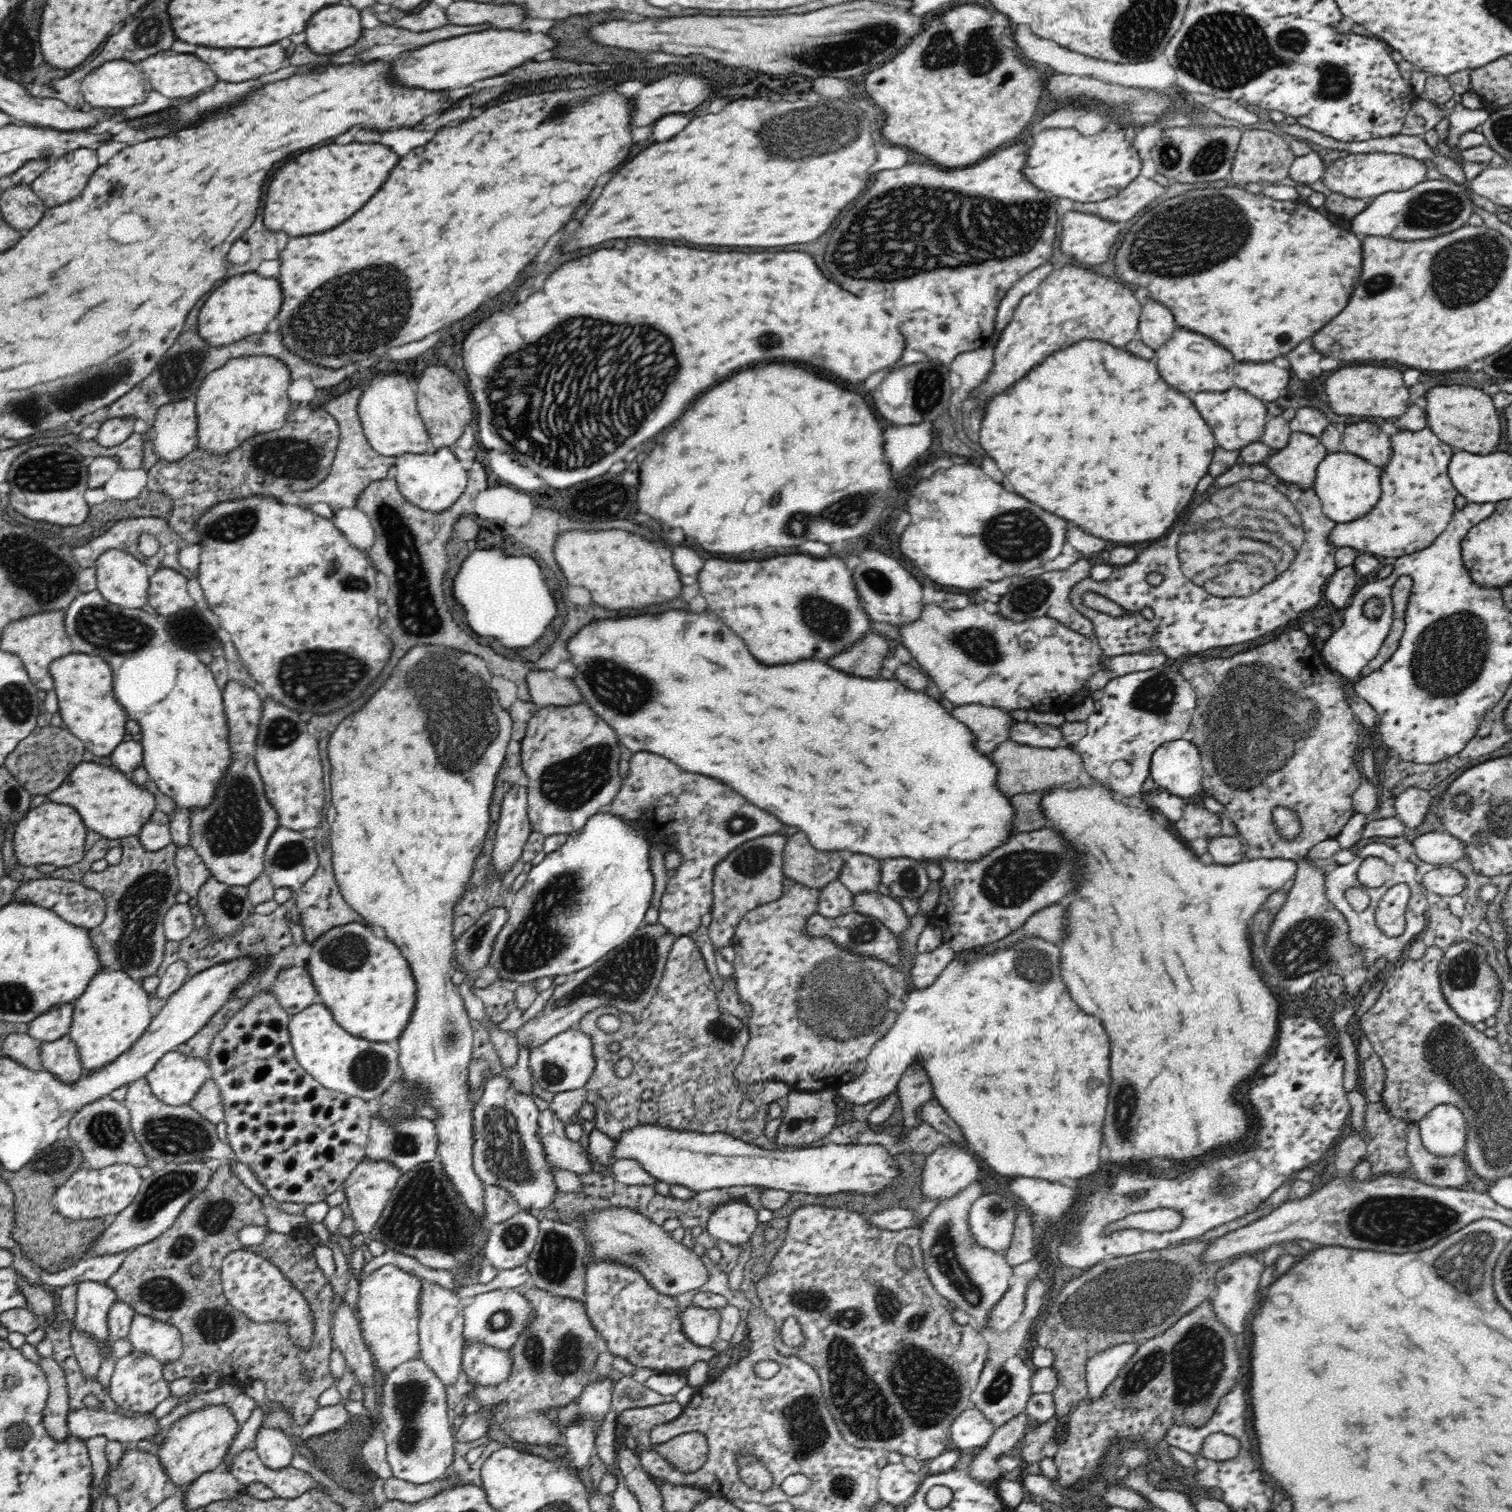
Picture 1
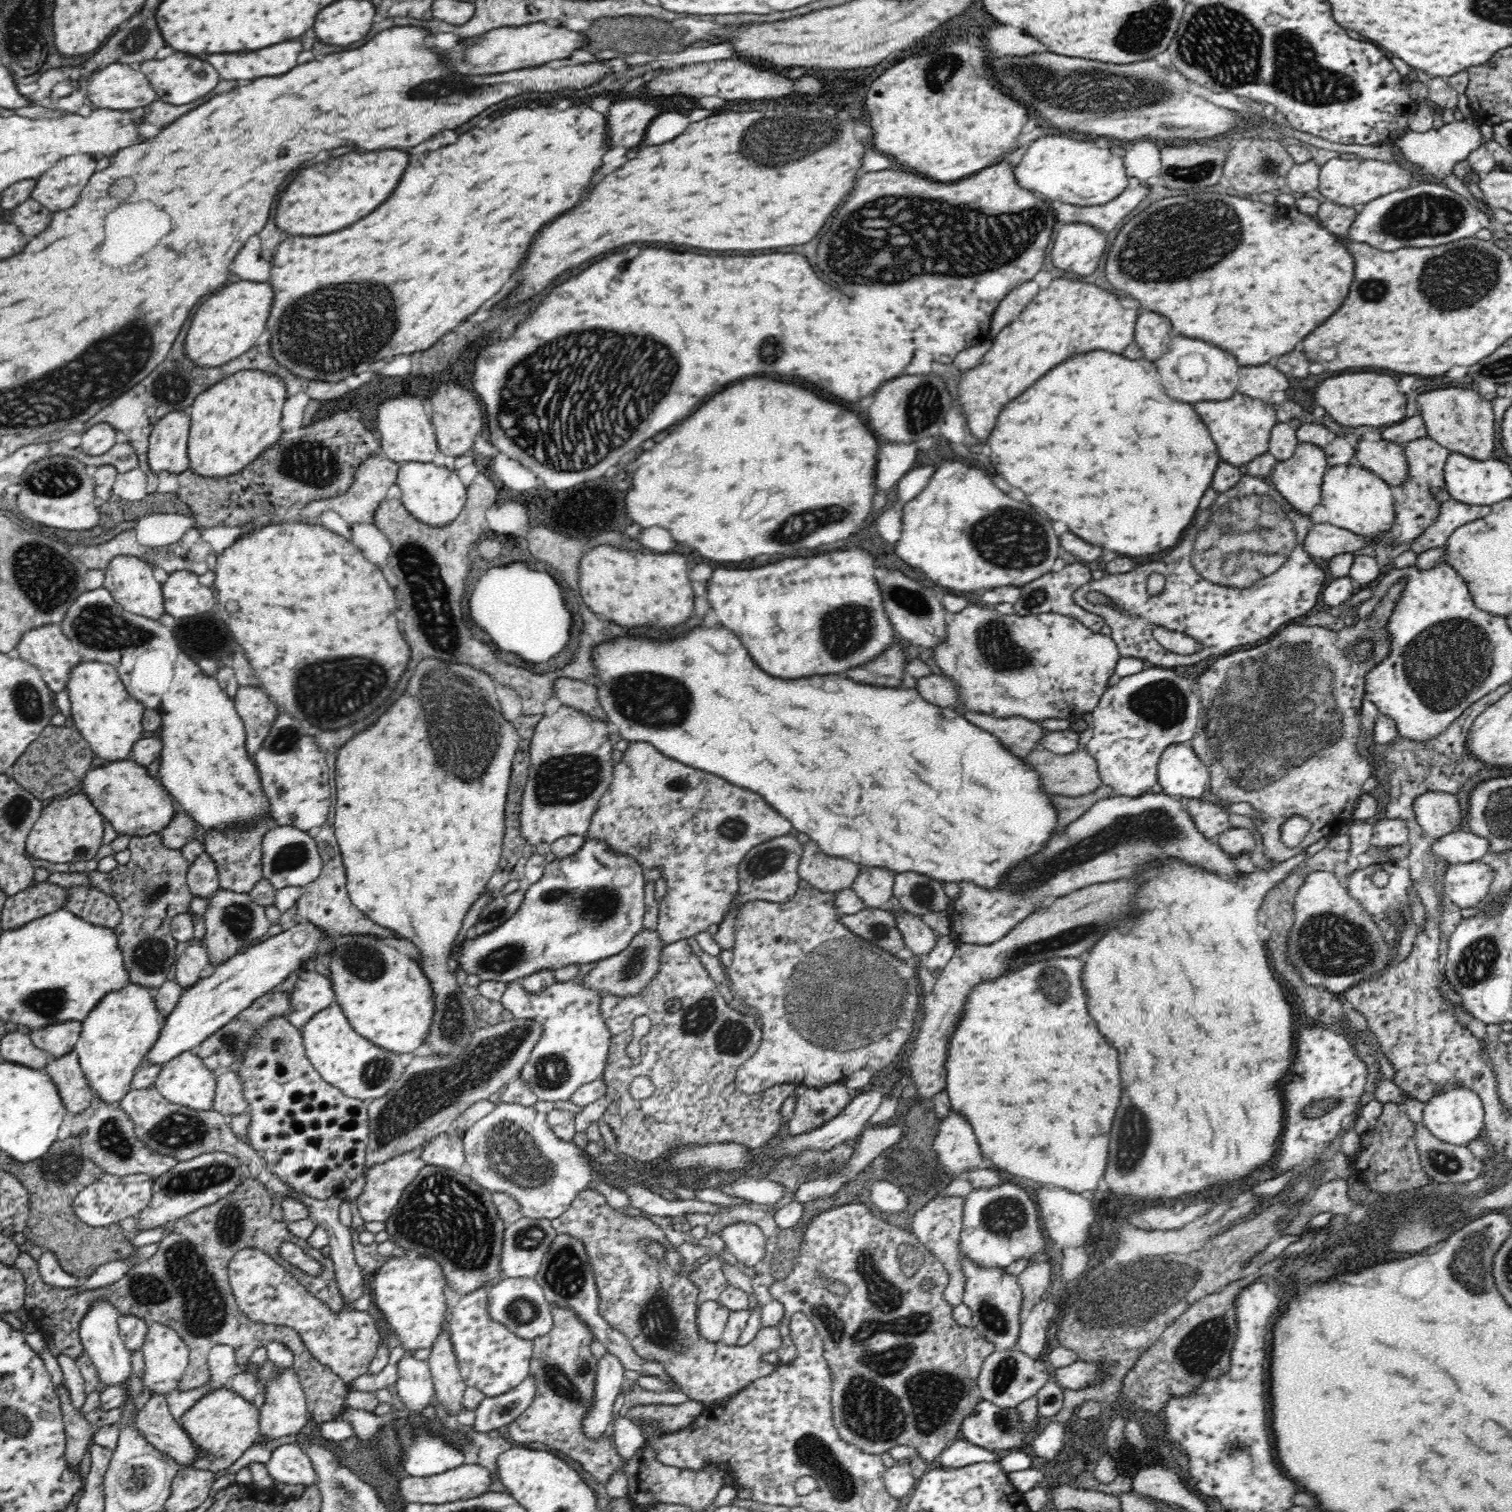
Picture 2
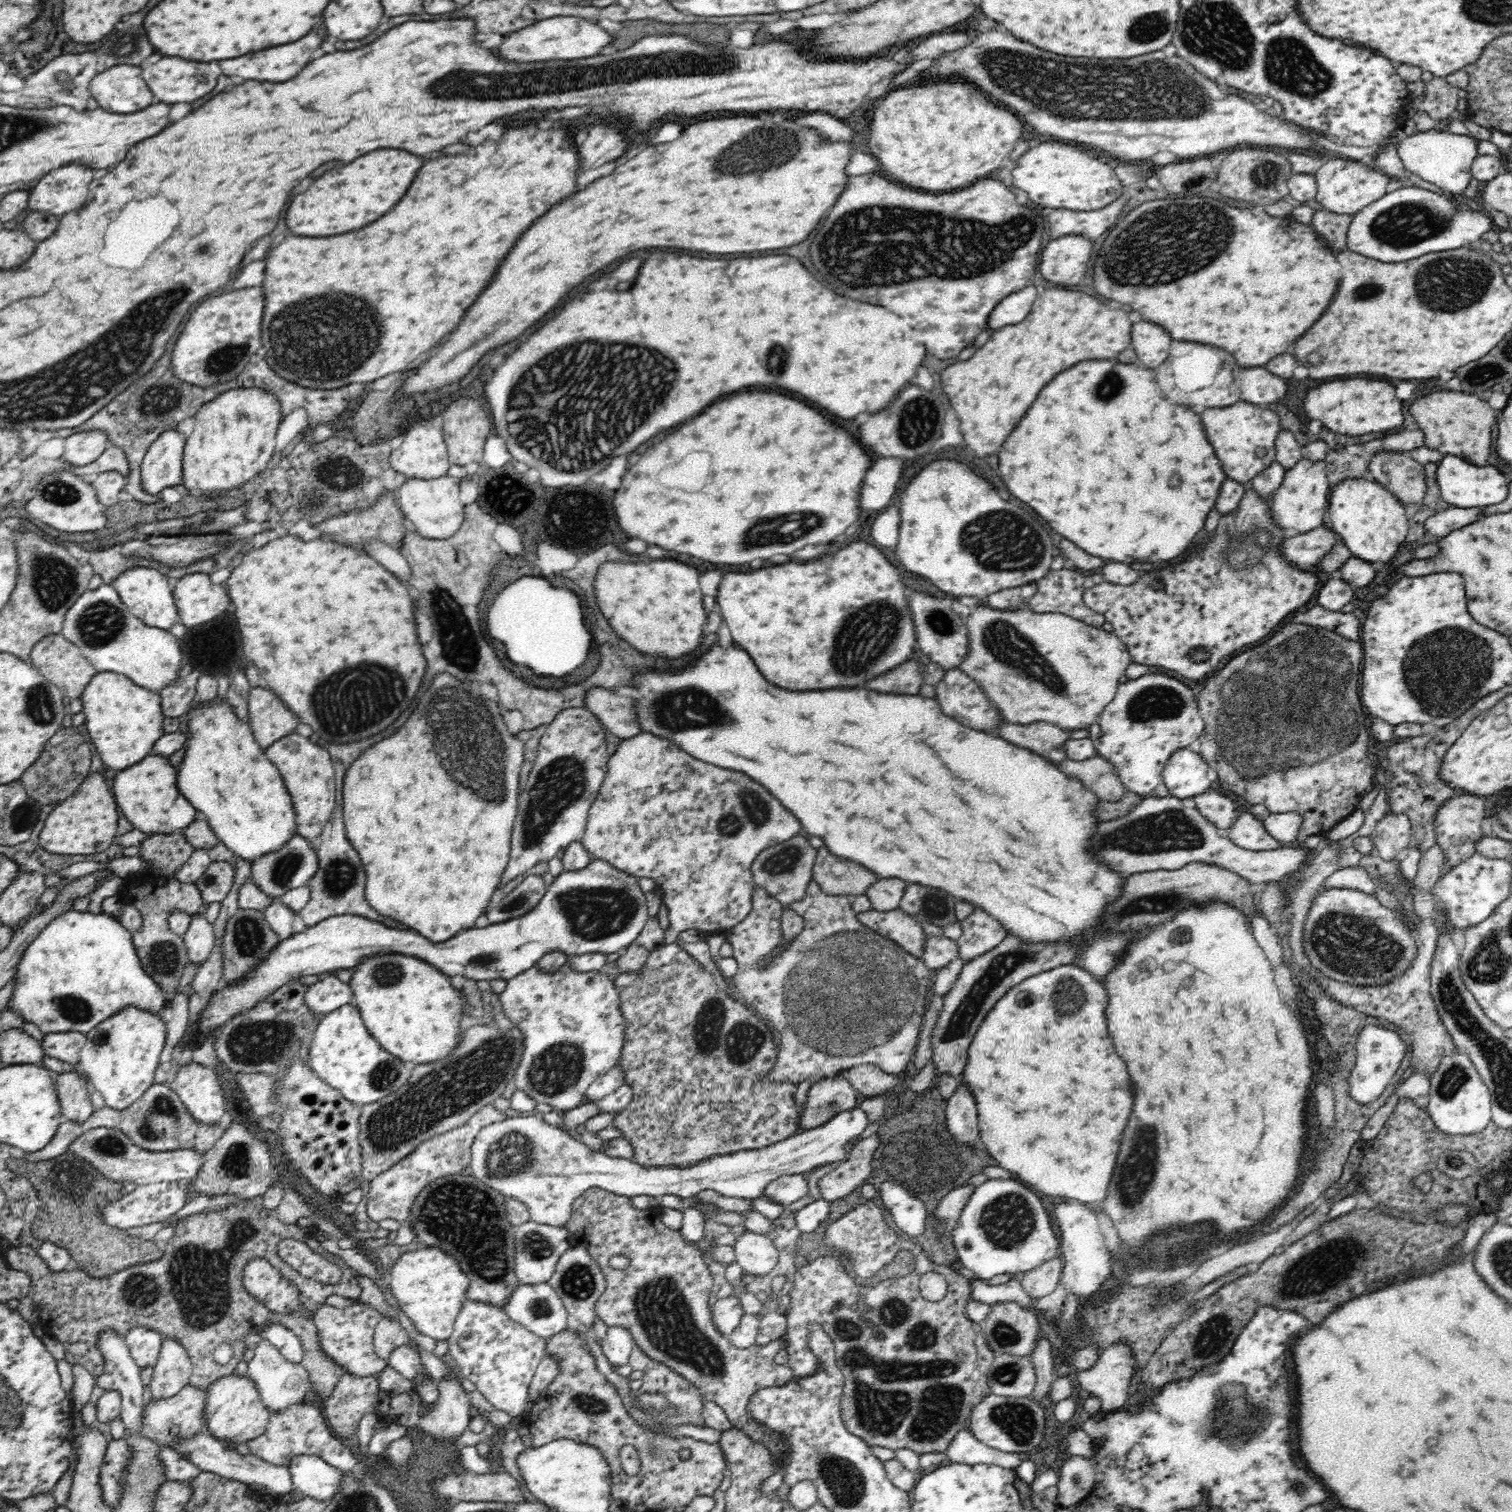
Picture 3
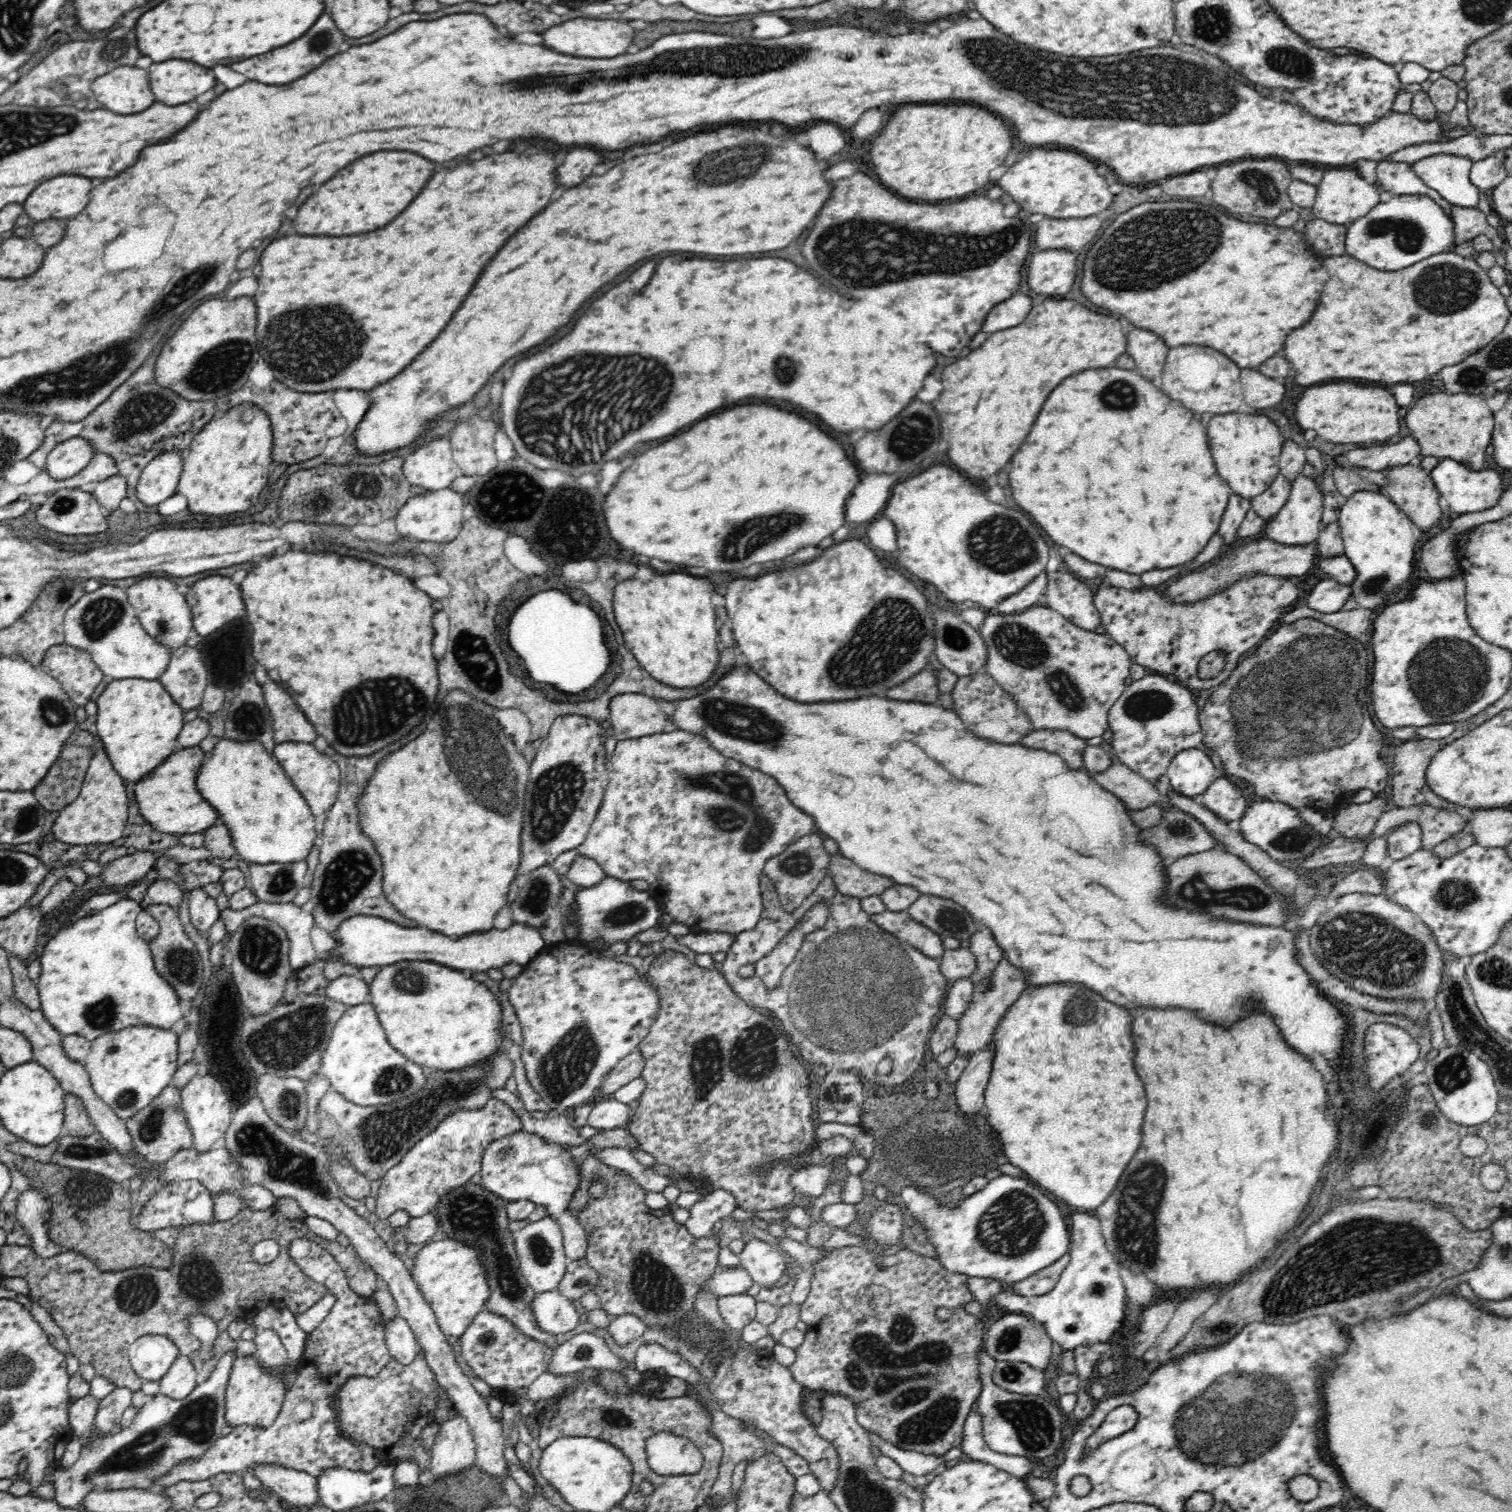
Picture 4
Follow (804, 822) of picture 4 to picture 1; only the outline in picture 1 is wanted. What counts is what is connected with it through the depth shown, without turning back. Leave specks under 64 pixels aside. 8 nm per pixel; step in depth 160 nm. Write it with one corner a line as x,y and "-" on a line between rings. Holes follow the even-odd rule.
648,751
634,753
629,760
629,773
621,781
616,799
609,805
607,812
627,818
633,826
645,831
645,836
654,844
664,838
668,840
668,836
671,836
671,840
675,840
675,848
683,856
684,862
677,867
676,874
666,885
666,891
661,898
658,921
672,934
678,934
678,936
694,932
701,924
702,914
711,912
714,866
733,848
747,840
774,835
783,824
776,816
770,816
762,808
756,808
746,798
738,796
738,792
734,792
732,788
726,788
726,784
722,784
720,780
682,772
670,760
658,758
658,755

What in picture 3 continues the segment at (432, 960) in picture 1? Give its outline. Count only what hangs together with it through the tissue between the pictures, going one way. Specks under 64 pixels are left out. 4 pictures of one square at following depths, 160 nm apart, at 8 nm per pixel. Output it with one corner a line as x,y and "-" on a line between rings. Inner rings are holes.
440,672
432,678
432,682
420,692
412,714
400,726
394,734
380,740
378,744
364,750
358,760
354,760
342,780
342,821
346,831
346,838
350,846
358,852
358,858
362,861
362,872
366,873
366,884
364,884
364,897
370,907
386,918
392,918
399,923
405,924
408,929
416,931
434,942
440,944
450,940
456,932
462,928
471,929
478,916
483,914
486,906
491,906
495,899
492,894
496,892
496,886
504,874
510,856
510,834
514,828
516,808
518,808
518,780
520,768
524,762
524,737
516,736
508,731
503,721
505,713
498,703
488,699
481,692
478,681
462,681
456,676
450,676
448,672

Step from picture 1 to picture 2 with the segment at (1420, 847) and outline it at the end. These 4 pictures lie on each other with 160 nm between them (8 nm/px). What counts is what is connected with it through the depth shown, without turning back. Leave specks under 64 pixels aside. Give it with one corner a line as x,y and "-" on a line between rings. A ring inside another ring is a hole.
1452,831
1431,840
1430,847
1437,859
1450,865
1478,861
1488,853
1488,841
1470,832

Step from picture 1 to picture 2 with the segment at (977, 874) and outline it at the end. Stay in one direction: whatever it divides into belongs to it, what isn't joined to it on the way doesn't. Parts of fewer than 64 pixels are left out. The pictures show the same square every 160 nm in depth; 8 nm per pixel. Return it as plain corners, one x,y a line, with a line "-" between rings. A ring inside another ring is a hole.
1148,792
1137,797
1109,796
1109,798
1098,800
1074,822
1054,830
1050,840
1046,842
1046,848
1036,852
1036,856
1030,856
1022,864
1014,866
1014,870
1008,872
1008,878
1002,880
1002,884
996,890
986,890
986,888
978,888
976,884
960,882
958,884
960,890
950,900
948,907
952,910
952,913
948,916
950,919
949,935
956,944
993,944
1006,936
1030,913
1045,906
1049,901
1093,884
1129,878
1134,876
1136,872
1144,870
1144,863
1142,863
1144,860
1162,858
1162,856
1177,856
1188,864
1195,864
1210,872
1227,874
1230,877
1241,872
1238,868
1238,858
1232,860
1232,857
1228,857
1228,854
1224,853
1216,843
1211,843
1204,838
1196,825
1192,823
1190,813
1181,808
1178,798
1173,798
1173,796
1163,792

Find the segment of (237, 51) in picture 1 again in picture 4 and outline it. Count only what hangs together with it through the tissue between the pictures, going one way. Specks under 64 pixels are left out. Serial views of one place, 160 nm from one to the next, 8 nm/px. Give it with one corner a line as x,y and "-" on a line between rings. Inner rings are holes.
320,16
318,22
300,40
294,40
294,42
286,44
284,48
266,52
262,56
254,56
254,58
230,64
230,68
244,74
248,80
258,80
258,82
266,82
266,84
290,84
290,82
298,80
300,76
308,74
312,68
320,66
324,60
328,60
334,54
344,52
348,48
350,48
350,44
342,36
342,32
336,28
334,20
330,16

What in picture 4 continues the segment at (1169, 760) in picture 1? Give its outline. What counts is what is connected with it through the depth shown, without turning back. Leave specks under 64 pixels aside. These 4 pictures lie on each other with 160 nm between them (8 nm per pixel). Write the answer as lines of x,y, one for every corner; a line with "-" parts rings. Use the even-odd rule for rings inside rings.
1196,747
1180,751
1170,761
1167,776
1171,790
1191,799
1202,794
1215,781
1215,770
1210,757

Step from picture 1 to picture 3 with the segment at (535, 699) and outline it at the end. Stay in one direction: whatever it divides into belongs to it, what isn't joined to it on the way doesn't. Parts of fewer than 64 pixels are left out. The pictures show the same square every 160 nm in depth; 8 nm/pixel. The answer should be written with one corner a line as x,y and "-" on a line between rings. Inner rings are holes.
593,687
583,695
583,700
584,708
596,715
606,731
613,735
628,739
643,733
632,698
619,696
610,689

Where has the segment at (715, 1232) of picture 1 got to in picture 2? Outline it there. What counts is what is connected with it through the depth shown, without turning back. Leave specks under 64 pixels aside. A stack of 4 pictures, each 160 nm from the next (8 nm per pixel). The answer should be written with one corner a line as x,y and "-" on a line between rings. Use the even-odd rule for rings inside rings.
730,1224
720,1230
720,1235
725,1248
734,1254
738,1262
749,1268
768,1258
769,1245
756,1224

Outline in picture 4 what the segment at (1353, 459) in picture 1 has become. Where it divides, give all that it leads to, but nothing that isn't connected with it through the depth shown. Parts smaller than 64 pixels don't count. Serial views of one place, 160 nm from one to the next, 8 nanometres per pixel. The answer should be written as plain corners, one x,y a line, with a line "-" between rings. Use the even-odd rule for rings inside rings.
1358,490
1346,497
1337,519
1344,555
1354,565
1357,575
1351,584
1352,595
1360,608
1377,610
1396,586
1414,574
1416,542
1421,528
1382,491

